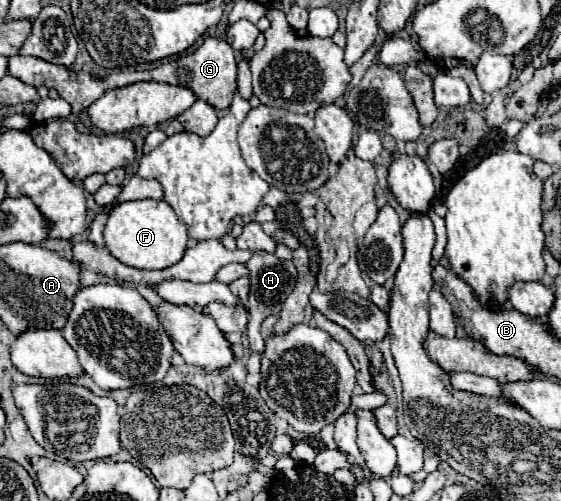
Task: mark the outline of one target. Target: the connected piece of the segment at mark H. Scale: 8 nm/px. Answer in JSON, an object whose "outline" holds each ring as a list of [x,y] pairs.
{"outline":[[[254,252],[254,256],[246,262],[246,268],[250,270],[250,296],[246,302],[246,308],[250,310],[250,324],[248,324],[248,342],[250,342],[250,352],[252,354],[262,354],[264,352],[264,338],[260,336],[260,324],[266,316],[278,314],[280,306],[284,304],[286,296],[294,290],[296,284],[296,268],[292,262],[282,262],[270,252]]]}

